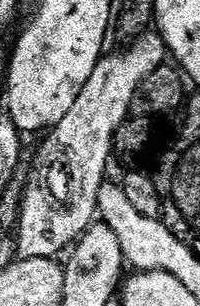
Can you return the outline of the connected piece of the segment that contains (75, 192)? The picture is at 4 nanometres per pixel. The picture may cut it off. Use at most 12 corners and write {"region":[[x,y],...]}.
{"region":[[143,34],[106,54],[44,136],[18,256],[60,256],[96,220],[139,85],[167,63]]}

